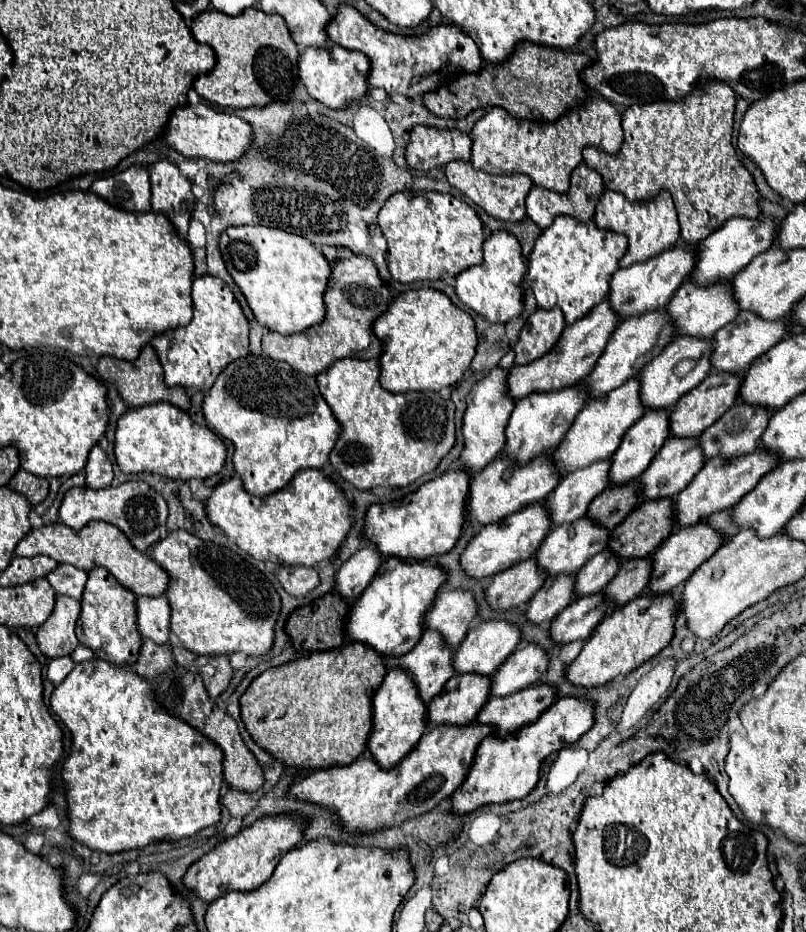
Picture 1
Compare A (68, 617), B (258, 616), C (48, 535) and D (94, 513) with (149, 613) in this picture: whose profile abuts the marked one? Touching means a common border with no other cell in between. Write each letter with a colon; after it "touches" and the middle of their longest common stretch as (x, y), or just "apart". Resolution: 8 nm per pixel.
A: apart
B: touches (170, 613)
C: touches (150, 596)
D: apart

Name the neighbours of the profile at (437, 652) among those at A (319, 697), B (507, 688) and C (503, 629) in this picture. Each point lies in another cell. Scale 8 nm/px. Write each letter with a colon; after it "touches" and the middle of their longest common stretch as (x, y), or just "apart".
A: touches (385, 667)
B: apart
C: touches (451, 662)

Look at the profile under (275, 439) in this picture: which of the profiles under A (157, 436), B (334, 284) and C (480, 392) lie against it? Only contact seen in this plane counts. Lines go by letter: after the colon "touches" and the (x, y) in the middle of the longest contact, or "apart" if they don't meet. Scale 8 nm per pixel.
A: touches (213, 430)
B: touches (289, 364)
C: apart

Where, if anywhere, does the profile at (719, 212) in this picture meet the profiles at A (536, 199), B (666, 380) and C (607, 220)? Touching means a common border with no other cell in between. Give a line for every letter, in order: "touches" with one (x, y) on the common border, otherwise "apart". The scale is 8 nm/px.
A: touches (597, 172)
B: apart
C: touches (651, 199)

